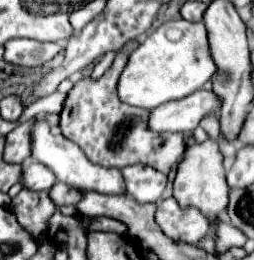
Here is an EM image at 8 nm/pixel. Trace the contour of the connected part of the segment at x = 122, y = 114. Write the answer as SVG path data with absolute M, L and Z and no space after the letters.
M128 41L120 53L116 53L112 67L98 81L86 77L74 85L60 113L60 129L64 137L82 147L94 165L122 169L140 163L168 175L186 151L184 133L154 133L146 125L146 117L150 117L148 109L134 109L132 105L122 105L122 101L118 101L118 77L122 75L122 69L126 67L126 61L136 47L138 41Z

